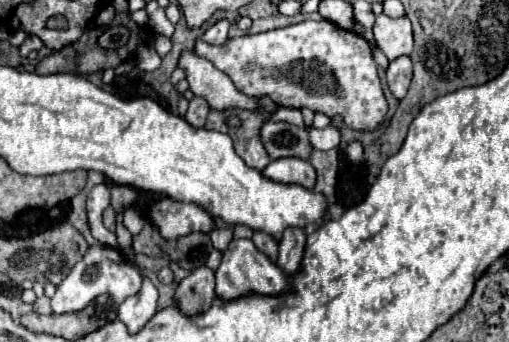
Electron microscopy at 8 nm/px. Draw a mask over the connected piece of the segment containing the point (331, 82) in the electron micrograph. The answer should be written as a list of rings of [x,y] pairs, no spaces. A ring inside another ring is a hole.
[[[304,20],[262,34],[230,38],[222,46],[196,40],[194,52],[228,74],[236,90],[246,96],[270,96],[278,106],[308,106],[328,118],[342,116],[344,122],[356,130],[378,128],[388,110],[370,44],[360,34],[338,28],[330,20]],[[292,64],[298,64],[298,76],[288,76]]]

